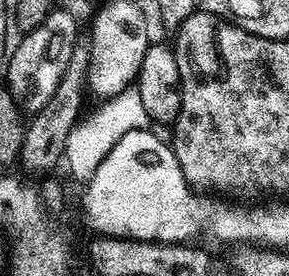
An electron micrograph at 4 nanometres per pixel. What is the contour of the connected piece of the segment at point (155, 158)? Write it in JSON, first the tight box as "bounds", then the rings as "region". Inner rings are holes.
{"bounds":[86,127,202,244],"region":[[[149,127],[142,129],[132,129],[130,132],[124,134],[122,138],[114,146],[112,150],[109,150],[107,156],[102,162],[100,162],[99,168],[95,174],[88,181],[88,187],[90,189],[86,192],[86,212],[90,215],[90,224],[95,228],[98,234],[103,237],[126,237],[128,240],[146,240],[146,241],[158,241],[159,244],[181,244],[189,241],[189,236],[194,236],[198,232],[198,215],[201,214],[202,208],[198,205],[199,197],[192,194],[192,189],[187,184],[184,174],[180,170],[180,162],[174,157],[174,149],[169,143],[166,144],[157,136],[156,133],[152,132]]]}

